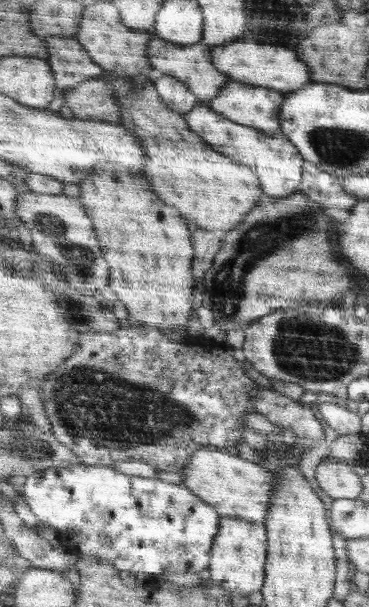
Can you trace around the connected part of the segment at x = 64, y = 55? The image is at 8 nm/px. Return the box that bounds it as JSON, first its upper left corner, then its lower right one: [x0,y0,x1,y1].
[46,36,106,90]

